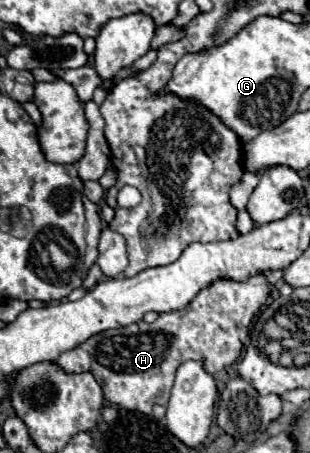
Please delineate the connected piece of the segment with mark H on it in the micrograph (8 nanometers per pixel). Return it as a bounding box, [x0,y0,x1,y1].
[57,273,269,415]

